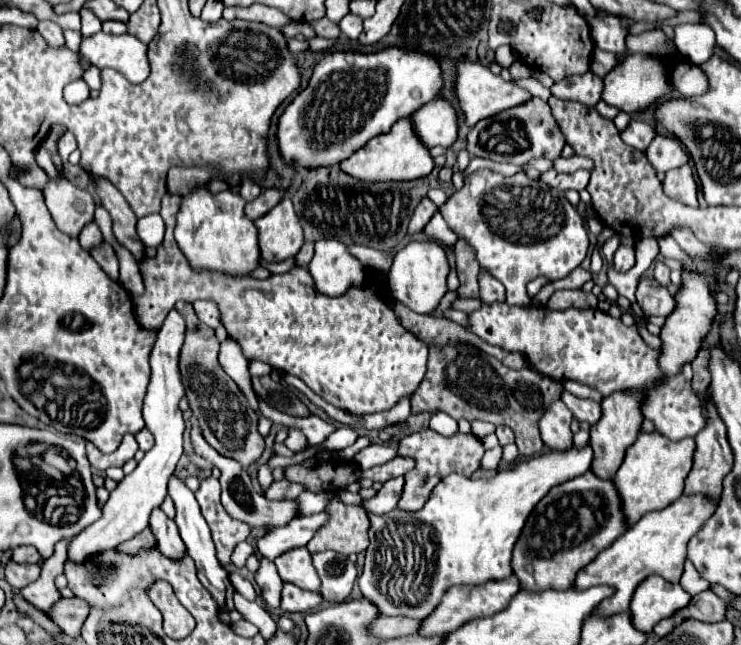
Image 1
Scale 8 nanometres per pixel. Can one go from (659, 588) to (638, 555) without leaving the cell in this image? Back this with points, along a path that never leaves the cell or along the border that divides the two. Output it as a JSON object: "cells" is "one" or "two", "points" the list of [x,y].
{"cells":"two","points":[[630,610],[630,604],[635,591],[647,577],[657,574],[662,575],[671,583],[680,582]]}

